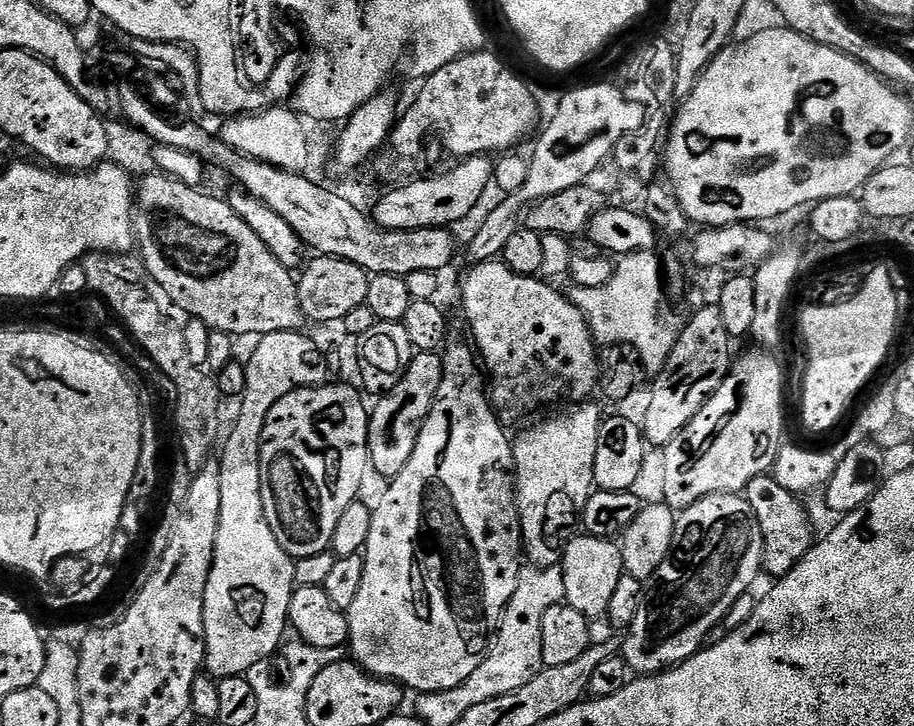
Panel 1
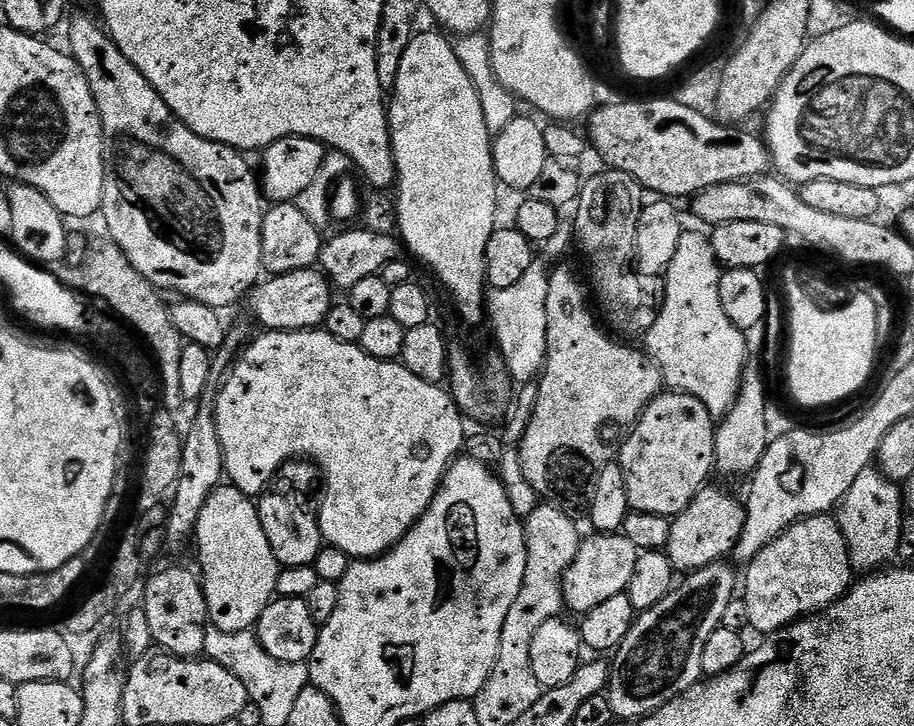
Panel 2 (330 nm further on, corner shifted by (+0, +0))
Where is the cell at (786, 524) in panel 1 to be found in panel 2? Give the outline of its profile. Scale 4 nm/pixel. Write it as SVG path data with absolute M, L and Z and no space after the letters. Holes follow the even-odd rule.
M831 515L811 516L791 524L777 540L770 542L766 550L762 550L747 565L748 577L742 580L742 598L746 602L748 624L756 627L763 634L781 632L789 624L803 620L806 616L814 616L817 612L836 604L847 593L854 583L852 559L848 557L848 547L839 523Z

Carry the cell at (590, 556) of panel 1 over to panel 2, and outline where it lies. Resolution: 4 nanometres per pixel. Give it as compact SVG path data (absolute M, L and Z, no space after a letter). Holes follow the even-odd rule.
M592 534L589 540L587 537L564 575L565 609L583 614L594 610L594 606L602 606L602 602L610 598L625 595L639 557L634 542L622 534Z

